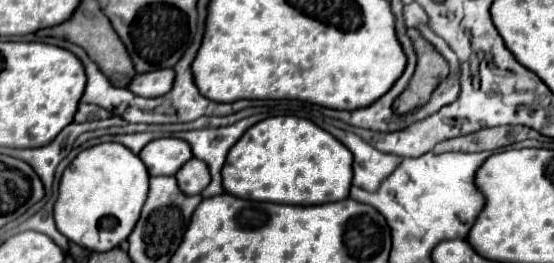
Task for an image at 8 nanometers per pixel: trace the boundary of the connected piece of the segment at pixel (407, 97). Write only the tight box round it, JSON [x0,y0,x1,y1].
[394,29,450,115]

